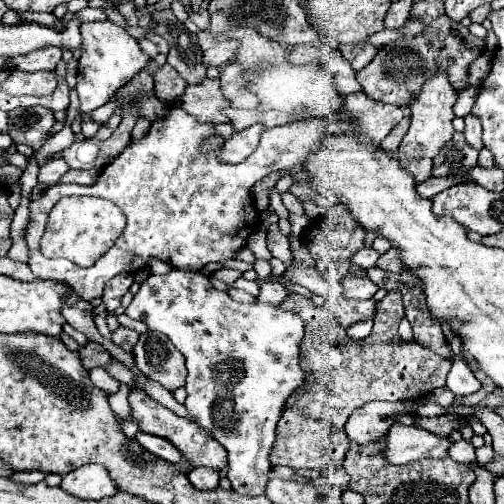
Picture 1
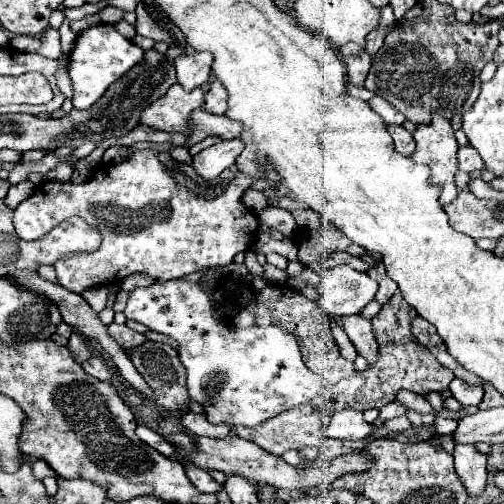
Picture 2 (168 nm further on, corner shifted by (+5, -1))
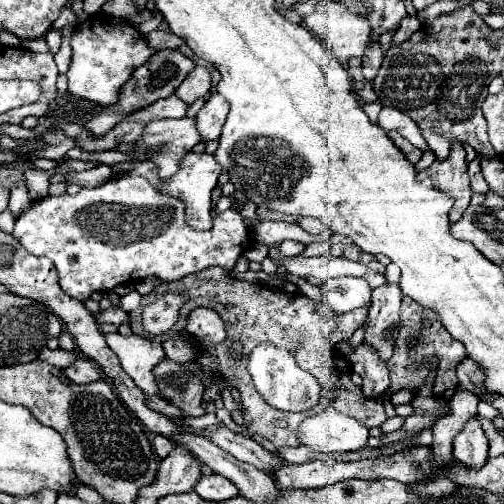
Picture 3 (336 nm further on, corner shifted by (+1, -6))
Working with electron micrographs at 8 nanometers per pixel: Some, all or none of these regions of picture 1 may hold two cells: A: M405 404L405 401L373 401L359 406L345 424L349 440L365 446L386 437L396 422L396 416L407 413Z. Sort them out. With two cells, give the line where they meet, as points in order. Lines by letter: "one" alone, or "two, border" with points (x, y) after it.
A: one

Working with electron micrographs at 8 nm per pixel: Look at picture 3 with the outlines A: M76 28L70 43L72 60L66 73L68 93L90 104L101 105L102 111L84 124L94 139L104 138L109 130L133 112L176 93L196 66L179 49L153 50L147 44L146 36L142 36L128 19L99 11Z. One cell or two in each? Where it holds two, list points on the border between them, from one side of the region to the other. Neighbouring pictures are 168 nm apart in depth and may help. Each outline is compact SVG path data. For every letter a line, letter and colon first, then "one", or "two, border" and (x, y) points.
A: two, border (156, 51), (120, 87), (117, 99), (102, 107)

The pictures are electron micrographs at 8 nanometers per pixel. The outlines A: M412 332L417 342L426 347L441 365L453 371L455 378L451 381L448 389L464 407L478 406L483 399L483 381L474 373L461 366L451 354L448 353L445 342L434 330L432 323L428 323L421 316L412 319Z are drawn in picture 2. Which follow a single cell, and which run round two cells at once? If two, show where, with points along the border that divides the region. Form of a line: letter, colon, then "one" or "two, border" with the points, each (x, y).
A: two, border (455, 378), (461, 378), (469, 385), (478, 385), (482, 388)

